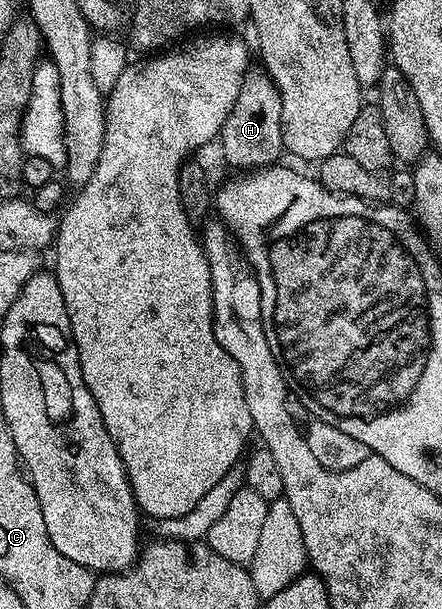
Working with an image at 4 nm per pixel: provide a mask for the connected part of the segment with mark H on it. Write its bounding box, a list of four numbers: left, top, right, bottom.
[220,70,284,170]

